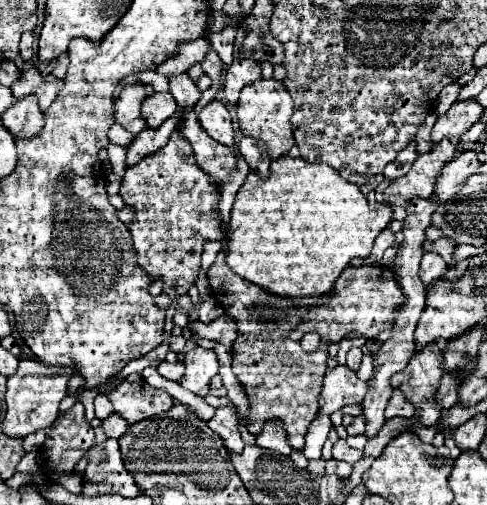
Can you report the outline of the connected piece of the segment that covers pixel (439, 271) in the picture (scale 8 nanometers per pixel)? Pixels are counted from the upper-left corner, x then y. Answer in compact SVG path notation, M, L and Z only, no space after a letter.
M424 253L420 261L420 277L424 285L430 285L432 281L440 279L446 273L448 265L438 253Z

